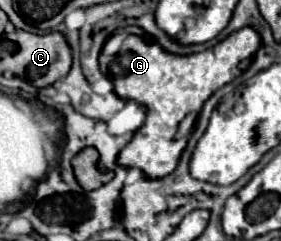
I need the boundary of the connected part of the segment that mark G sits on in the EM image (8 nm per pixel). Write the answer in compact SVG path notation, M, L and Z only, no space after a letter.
M137 26L123 28L121 32L125 32L127 38L119 54L113 56L107 68L107 76L113 80L117 96L131 98L147 106L147 120L135 132L133 140L121 150L119 164L127 168L137 166L149 178L161 178L175 170L175 166L179 164L181 152L185 150L189 140L189 138L175 138L179 122L189 112L193 110L199 112L215 90L229 84L233 78L241 74L239 64L257 52L257 48L261 46L261 38L257 30L251 30L251 26L245 26L229 34L225 40L221 40L213 48L179 58L175 54L167 54L155 40L149 40L147 34L143 34L143 30L139 30Z

